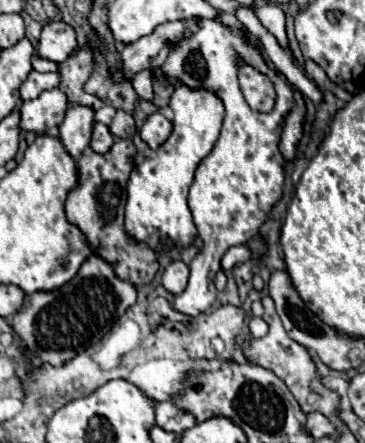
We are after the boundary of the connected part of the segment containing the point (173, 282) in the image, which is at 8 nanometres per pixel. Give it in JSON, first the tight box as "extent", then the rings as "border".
{"extent":[162,261,188,295],"border":[[[172,261],[162,275],[162,285],[172,295],[180,295],[188,285],[188,265],[184,265],[182,261]]]}

